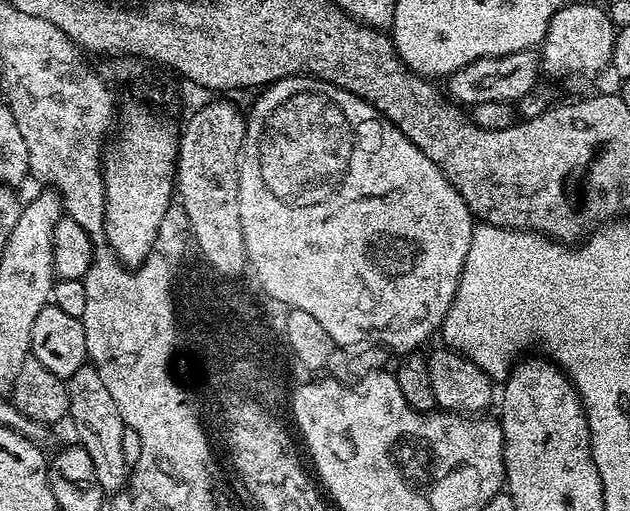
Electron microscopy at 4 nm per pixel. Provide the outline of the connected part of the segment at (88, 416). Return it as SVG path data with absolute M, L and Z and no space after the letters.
M87 366L70 376L66 389L70 399L69 423L74 423L78 431L77 443L88 450L88 458L92 458L92 466L96 466L96 482L100 482L103 493L107 495L125 491L131 465L124 462L124 430L127 428L122 420L120 410L116 410L116 401L108 394L108 386L104 386L104 378L100 378L97 368Z

